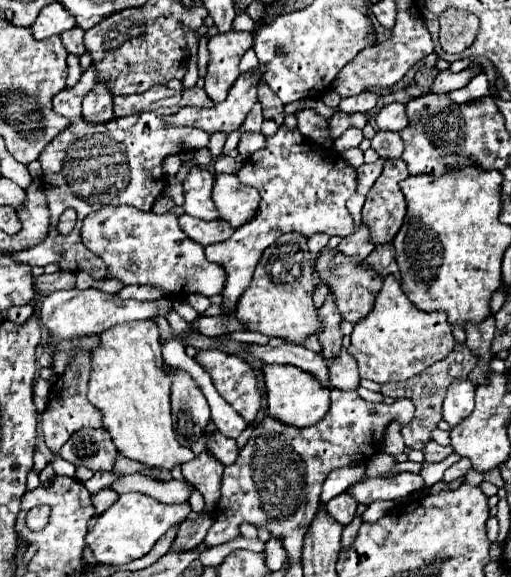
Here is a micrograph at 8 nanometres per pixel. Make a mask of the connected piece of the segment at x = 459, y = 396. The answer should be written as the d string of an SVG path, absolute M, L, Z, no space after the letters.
M468 377L452 379L448 385L444 399L444 421L448 421L452 427L472 413L474 389L476 385Z

